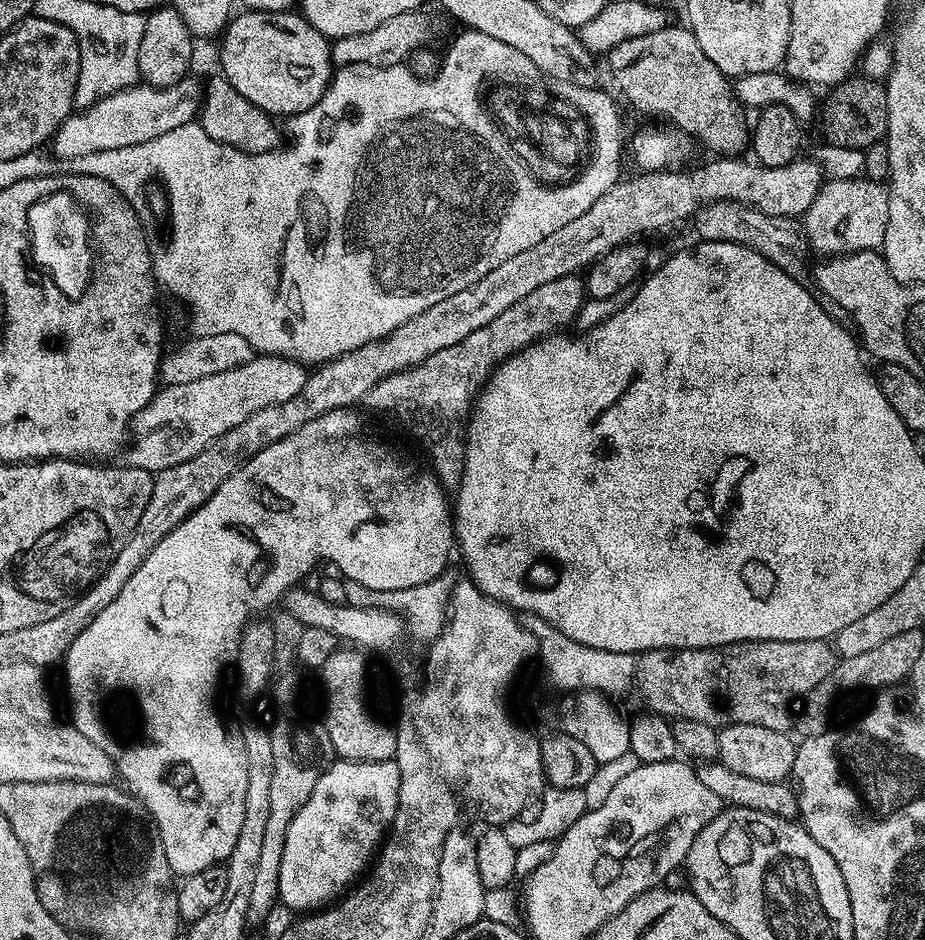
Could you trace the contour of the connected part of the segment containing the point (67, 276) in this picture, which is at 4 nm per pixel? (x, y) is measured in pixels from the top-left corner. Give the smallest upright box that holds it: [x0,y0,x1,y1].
[25,192,94,299]

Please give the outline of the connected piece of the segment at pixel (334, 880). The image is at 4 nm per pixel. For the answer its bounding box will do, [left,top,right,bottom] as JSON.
[278,759,400,914]

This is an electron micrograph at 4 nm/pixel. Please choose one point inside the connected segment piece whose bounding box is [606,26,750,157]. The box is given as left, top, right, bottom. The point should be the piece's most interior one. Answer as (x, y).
(664, 72)

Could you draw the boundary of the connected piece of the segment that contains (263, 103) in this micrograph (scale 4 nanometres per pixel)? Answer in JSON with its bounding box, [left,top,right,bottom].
[219,10,334,118]

